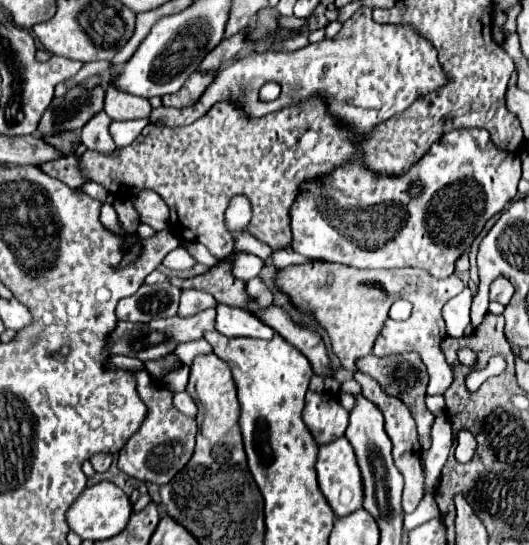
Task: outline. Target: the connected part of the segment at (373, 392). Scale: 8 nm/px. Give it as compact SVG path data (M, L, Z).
M357 371L353 375L354 380L362 386L362 396L366 400L370 400L372 404L376 404L384 416L384 428L388 438L392 440L392 456L394 456L394 464L400 470L400 474L404 476L404 492L402 492L402 508L404 512L414 512L414 508L418 506L418 502L424 496L424 476L422 476L422 466L420 466L420 444L418 444L418 436L416 436L416 424L414 418L404 402L400 402L398 398L389 396L382 390L380 384L372 378L366 376L362 372Z

